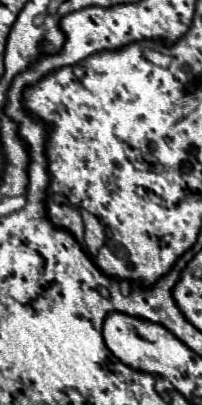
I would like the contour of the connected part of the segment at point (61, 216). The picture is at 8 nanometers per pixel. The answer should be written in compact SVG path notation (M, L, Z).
M62 204L60 208L48 208L48 216L54 222L54 226L66 228L68 232L72 232L78 242L84 240L84 224L82 224L82 216L78 210Z

